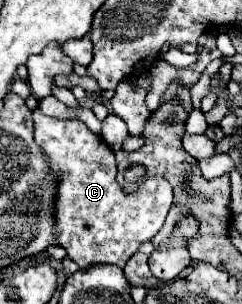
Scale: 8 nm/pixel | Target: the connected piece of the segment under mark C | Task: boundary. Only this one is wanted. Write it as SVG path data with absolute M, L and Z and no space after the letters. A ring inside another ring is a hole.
M39 108L33 112L33 124L35 124L35 144L45 152L47 164L49 164L49 174L55 180L55 198L53 198L53 230L57 234L57 242L61 248L67 250L67 256L79 264L79 268L89 268L91 264L115 264L123 268L127 260L137 252L137 248L153 240L155 234L161 230L165 216L171 208L173 202L173 192L171 184L161 178L147 178L139 192L135 194L123 194L119 188L115 174L115 156L103 144L103 138L93 134L81 120L69 118L69 120L57 120L57 118L47 118L39 112Z

